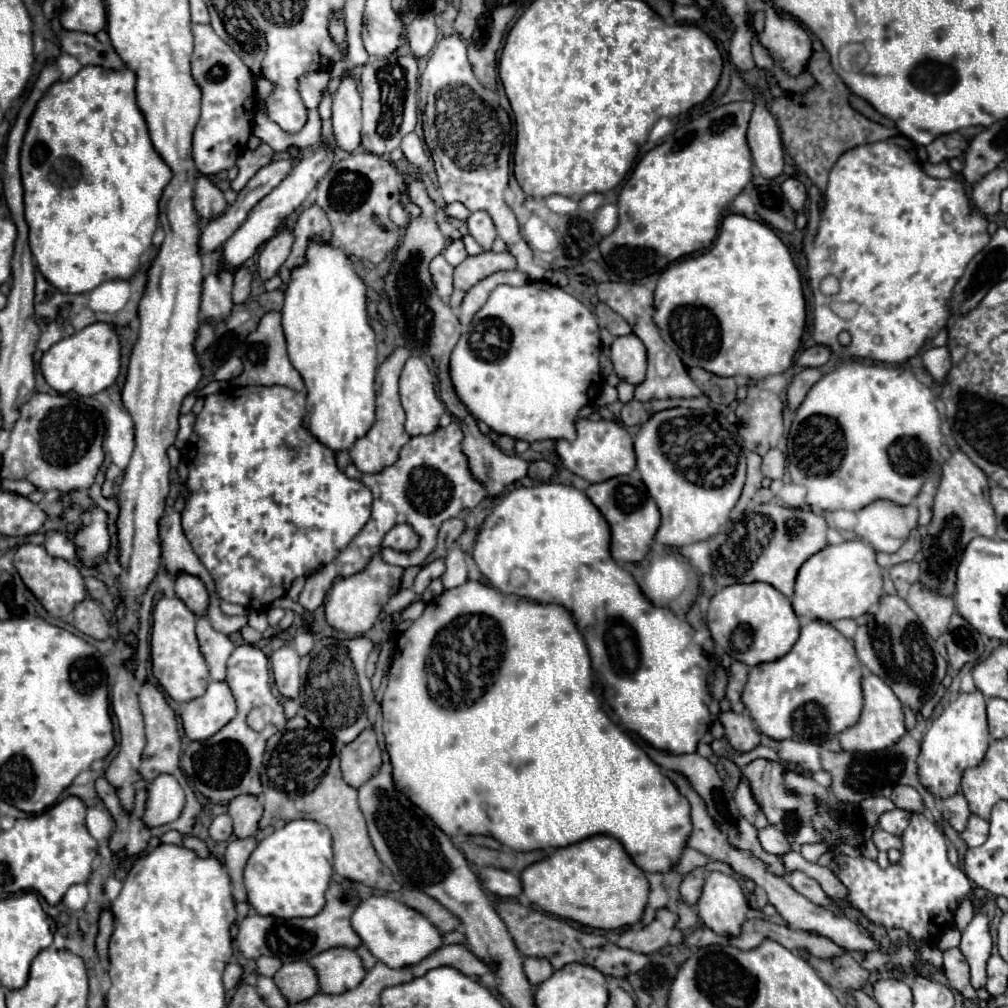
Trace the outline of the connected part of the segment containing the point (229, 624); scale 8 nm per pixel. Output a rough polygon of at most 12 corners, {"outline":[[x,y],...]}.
{"outline":[[208,606],[208,618],[216,632],[236,634],[248,618],[230,618],[220,606]]}

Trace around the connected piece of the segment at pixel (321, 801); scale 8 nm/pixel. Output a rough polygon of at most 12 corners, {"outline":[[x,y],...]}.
{"outline":[[294,716],[266,742],[264,826],[332,832],[338,876],[402,886],[368,838],[334,738]]}

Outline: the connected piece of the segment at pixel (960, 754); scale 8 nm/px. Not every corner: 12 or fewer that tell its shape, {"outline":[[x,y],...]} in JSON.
{"outline":[[980,692],[932,722],[918,778],[940,800],[960,790],[990,734]]}

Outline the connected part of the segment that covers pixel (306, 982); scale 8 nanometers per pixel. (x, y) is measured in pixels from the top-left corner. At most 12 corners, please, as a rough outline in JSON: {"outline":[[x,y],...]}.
{"outline":[[286,962],[274,982],[288,1004],[318,992],[308,962]]}

